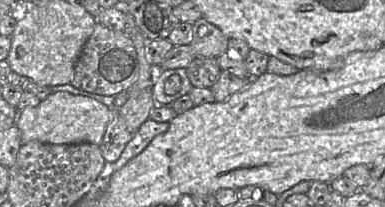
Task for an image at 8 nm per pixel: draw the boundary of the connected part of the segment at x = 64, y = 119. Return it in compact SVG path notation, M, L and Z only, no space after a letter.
M68 92L49 94L35 107L18 111L16 126L21 133L21 146L29 141L49 144L91 143L100 145L111 120L111 109L93 98Z

